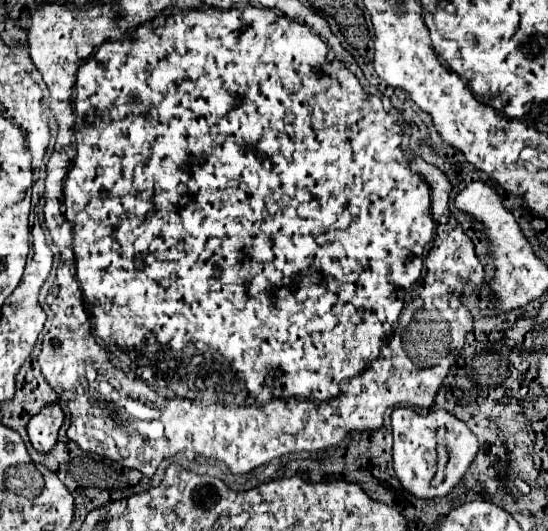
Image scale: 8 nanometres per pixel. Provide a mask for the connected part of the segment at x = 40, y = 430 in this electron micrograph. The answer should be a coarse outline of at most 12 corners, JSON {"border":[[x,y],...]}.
{"border":[[47,405],[27,425],[39,453],[51,453],[63,425],[59,405]]}

